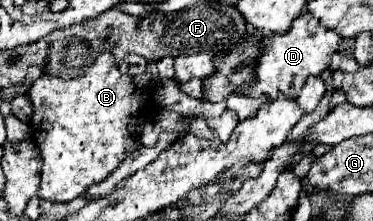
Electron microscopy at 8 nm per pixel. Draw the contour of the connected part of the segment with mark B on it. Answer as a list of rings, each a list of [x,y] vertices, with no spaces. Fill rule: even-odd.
[[[102,51],[88,71],[76,79],[62,79],[48,73],[42,73],[28,91],[32,101],[32,117],[30,117],[30,131],[32,139],[40,149],[42,155],[42,183],[38,197],[54,201],[54,203],[68,203],[76,199],[88,185],[102,181],[110,171],[114,171],[128,155],[142,147],[140,143],[140,115],[147,116],[143,111],[132,114],[130,109],[142,109],[142,101],[150,101],[154,89],[146,87],[140,89],[134,83],[134,77],[124,75],[114,65],[114,57],[110,51]]]

